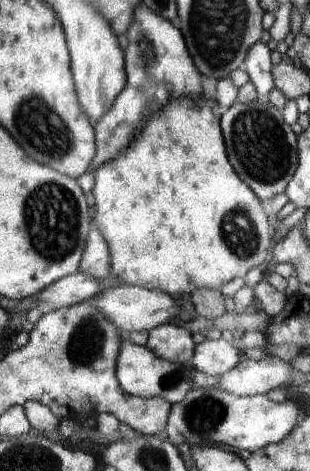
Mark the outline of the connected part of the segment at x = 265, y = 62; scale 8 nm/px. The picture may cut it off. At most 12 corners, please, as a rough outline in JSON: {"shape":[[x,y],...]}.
{"shape":[[260,41],[246,53],[242,69],[257,94],[275,89],[270,49]]}

